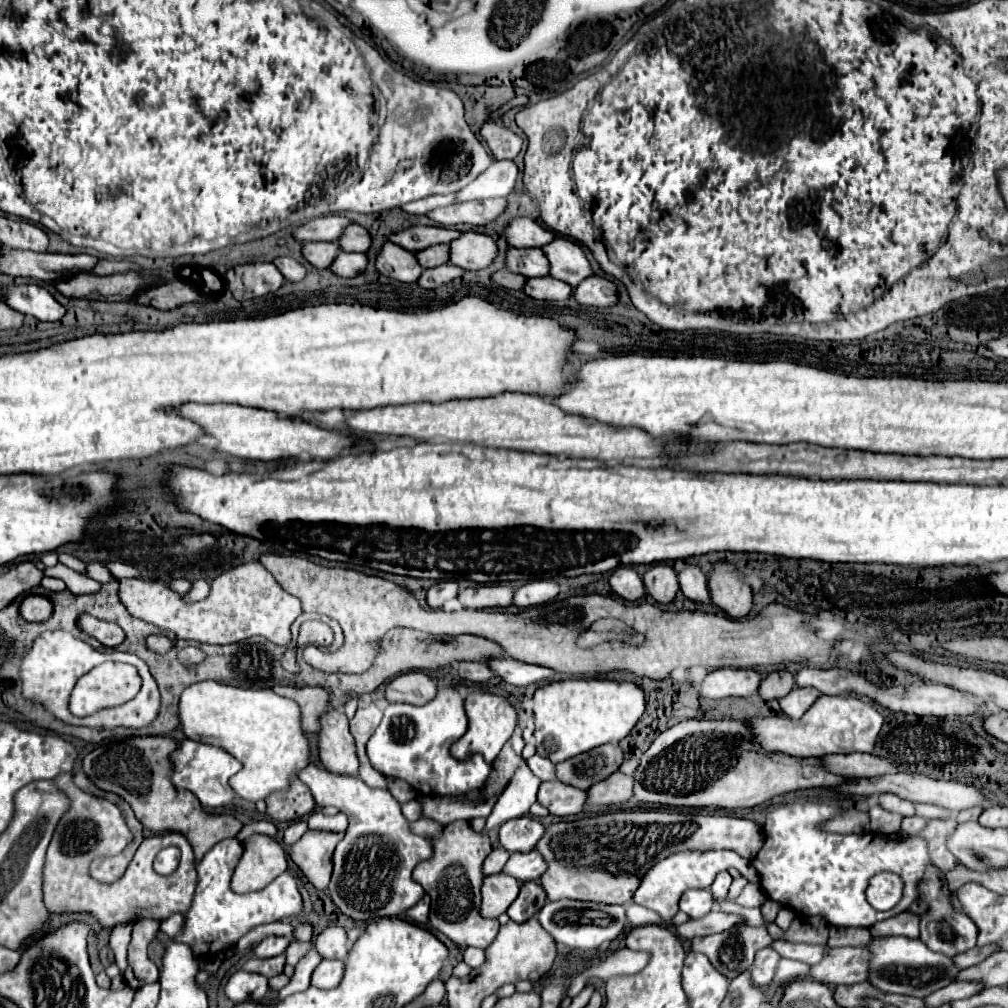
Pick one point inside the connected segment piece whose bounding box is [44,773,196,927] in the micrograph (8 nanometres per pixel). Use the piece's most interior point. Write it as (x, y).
(92, 827)

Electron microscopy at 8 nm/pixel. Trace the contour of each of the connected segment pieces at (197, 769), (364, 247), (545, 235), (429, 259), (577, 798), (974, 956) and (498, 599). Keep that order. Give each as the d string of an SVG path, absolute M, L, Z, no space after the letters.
M184 739L180 743L178 753L174 753L172 763L174 763L174 775L172 775L174 785L196 793L204 807L224 807L234 801L236 793L228 781L232 775L236 775L242 769L242 763L236 757L232 757L230 753L226 753L224 749L216 745L206 745L200 741Z
M350 225L350 229L346 229L346 233L338 239L338 245L342 245L342 251L356 251L356 253L366 253L372 245L370 233L360 227L360 225Z
M526 217L512 219L504 233L506 233L508 243L512 247L520 247L520 249L544 247L544 245L548 245L548 243L552 243L556 239L556 233L552 233L550 229L538 225L532 219L526 219Z
M432 245L430 249L422 249L416 253L418 263L428 269L428 267L440 267L450 261L450 247L448 245Z
M546 781L540 785L538 801L548 807L552 815L566 817L566 815L578 815L586 809L588 803L588 791L574 789L570 785L564 785L562 781Z
M984 945L984 947L974 947L962 955L956 955L954 961L958 961L960 969L968 969L968 967L974 967L978 963L982 963L986 957L990 957L992 953L996 953L998 947L996 945Z
M476 585L476 589L464 591L460 595L462 605L476 609L510 607L512 599L514 599L514 587L510 585Z

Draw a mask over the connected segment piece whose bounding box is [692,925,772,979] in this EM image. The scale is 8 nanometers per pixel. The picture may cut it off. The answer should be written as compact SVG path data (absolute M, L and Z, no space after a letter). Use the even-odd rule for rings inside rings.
M734 925L722 933L694 937L692 951L704 953L716 971L734 979L754 963L756 951L768 947L770 941L772 937L764 927Z

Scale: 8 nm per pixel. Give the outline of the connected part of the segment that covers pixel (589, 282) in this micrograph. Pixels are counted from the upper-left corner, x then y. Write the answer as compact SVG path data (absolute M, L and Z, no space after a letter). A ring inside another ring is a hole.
M588 277L574 289L574 299L580 305L592 305L592 307L612 307L618 303L618 289L616 283L604 279L604 277Z

